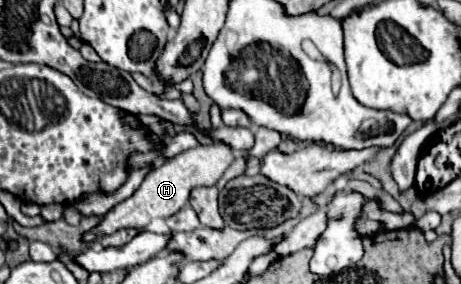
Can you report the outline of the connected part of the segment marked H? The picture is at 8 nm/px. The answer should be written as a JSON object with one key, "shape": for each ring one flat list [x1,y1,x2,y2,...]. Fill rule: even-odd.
{"shape":[[212,144,212,146,196,146,192,150,186,150,174,158,170,158,164,166,148,172,142,186,124,202,114,206,104,218,98,228,94,228,90,234,86,234,86,240,94,240,100,234,112,234,120,228,146,228,152,218,168,218,176,214,190,196,192,188,198,186,214,186,224,170,230,166,232,156,230,148,224,144]]}

